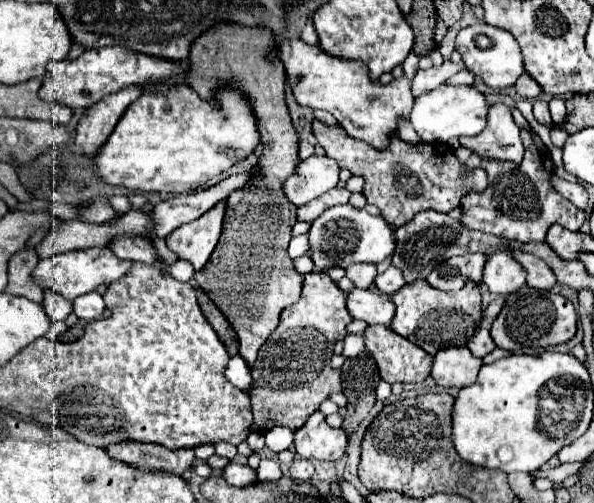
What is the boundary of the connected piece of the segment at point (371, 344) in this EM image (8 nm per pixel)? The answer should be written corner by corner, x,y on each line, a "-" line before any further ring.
370,325
364,331
366,349
376,359
380,377
388,383
420,383
430,375
432,355
418,349
386,325

